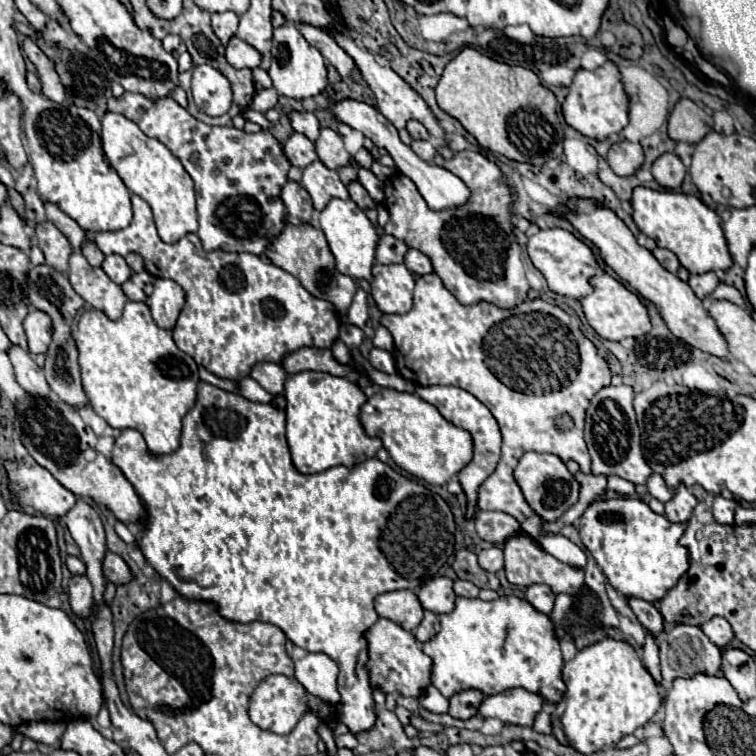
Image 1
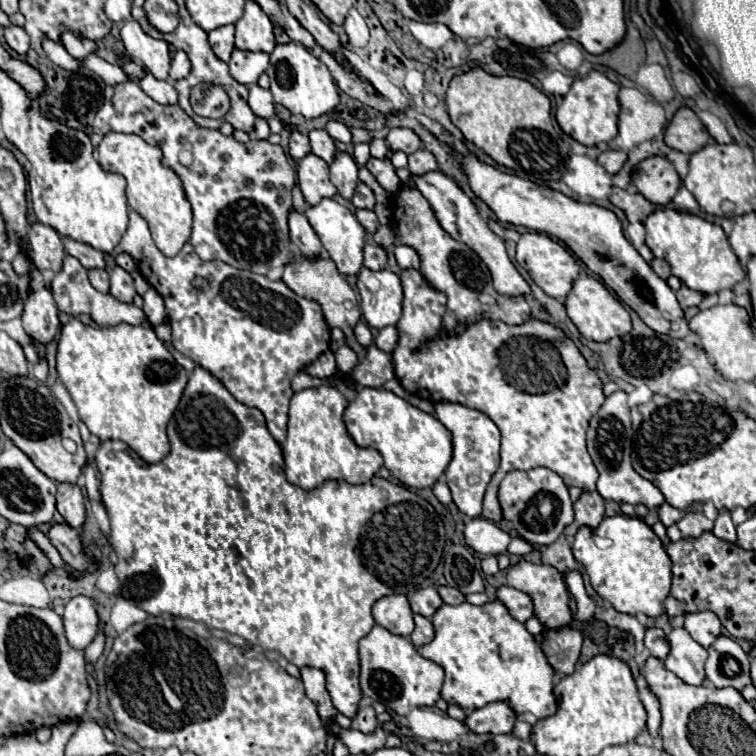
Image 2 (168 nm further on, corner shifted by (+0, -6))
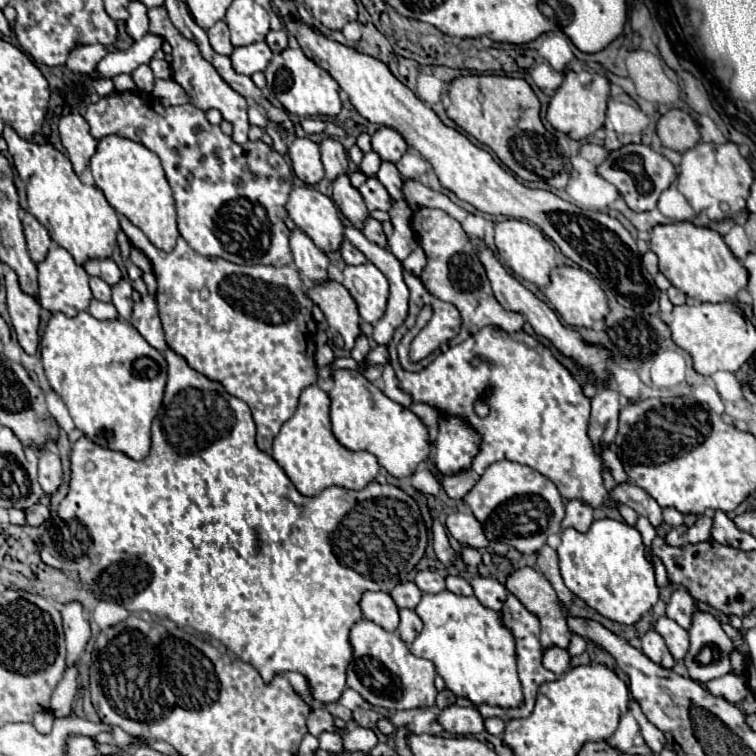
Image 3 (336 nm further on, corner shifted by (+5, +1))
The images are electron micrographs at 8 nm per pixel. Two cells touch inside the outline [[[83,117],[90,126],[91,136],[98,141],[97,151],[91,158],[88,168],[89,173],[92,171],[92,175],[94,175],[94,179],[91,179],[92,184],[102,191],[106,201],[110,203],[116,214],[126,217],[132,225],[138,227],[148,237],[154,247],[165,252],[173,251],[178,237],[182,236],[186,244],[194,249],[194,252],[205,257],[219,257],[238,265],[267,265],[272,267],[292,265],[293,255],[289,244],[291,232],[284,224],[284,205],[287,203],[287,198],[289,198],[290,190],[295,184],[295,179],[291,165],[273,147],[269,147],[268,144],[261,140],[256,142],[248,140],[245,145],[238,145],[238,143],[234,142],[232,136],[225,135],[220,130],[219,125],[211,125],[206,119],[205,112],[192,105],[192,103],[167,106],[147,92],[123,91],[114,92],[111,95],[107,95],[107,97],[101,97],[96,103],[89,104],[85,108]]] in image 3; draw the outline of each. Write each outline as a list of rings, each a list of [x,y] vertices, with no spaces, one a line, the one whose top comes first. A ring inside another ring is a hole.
[[[123,91],[101,97],[85,108],[83,117],[90,126],[94,140],[101,141],[109,135],[125,137],[158,155],[173,191],[178,231],[194,252],[238,265],[292,265],[293,255],[289,244],[291,232],[284,224],[284,205],[295,179],[291,165],[273,147],[261,140],[248,140],[245,145],[238,145],[232,136],[220,130],[219,125],[211,125],[205,112],[192,103],[167,106],[147,92]]]
[[[109,135],[98,141],[88,171],[94,175],[92,184],[102,191],[118,216],[126,217],[132,225],[138,227],[154,247],[165,252],[174,250],[180,236],[175,200],[156,153],[125,137]]]

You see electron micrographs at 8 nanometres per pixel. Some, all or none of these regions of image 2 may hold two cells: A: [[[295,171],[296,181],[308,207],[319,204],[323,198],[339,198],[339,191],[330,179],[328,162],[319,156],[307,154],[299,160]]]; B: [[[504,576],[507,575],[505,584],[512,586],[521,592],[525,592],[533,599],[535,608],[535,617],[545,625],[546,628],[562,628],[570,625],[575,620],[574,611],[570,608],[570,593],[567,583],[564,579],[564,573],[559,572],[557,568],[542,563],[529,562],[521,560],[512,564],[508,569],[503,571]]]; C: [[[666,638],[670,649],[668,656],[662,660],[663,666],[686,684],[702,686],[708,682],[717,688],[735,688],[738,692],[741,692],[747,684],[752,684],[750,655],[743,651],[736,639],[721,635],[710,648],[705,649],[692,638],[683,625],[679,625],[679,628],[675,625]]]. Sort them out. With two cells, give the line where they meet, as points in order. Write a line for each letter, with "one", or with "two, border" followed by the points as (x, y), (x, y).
A: one
B: one
C: two, border (706, 649), (707, 657), (704, 667), (707, 681)

